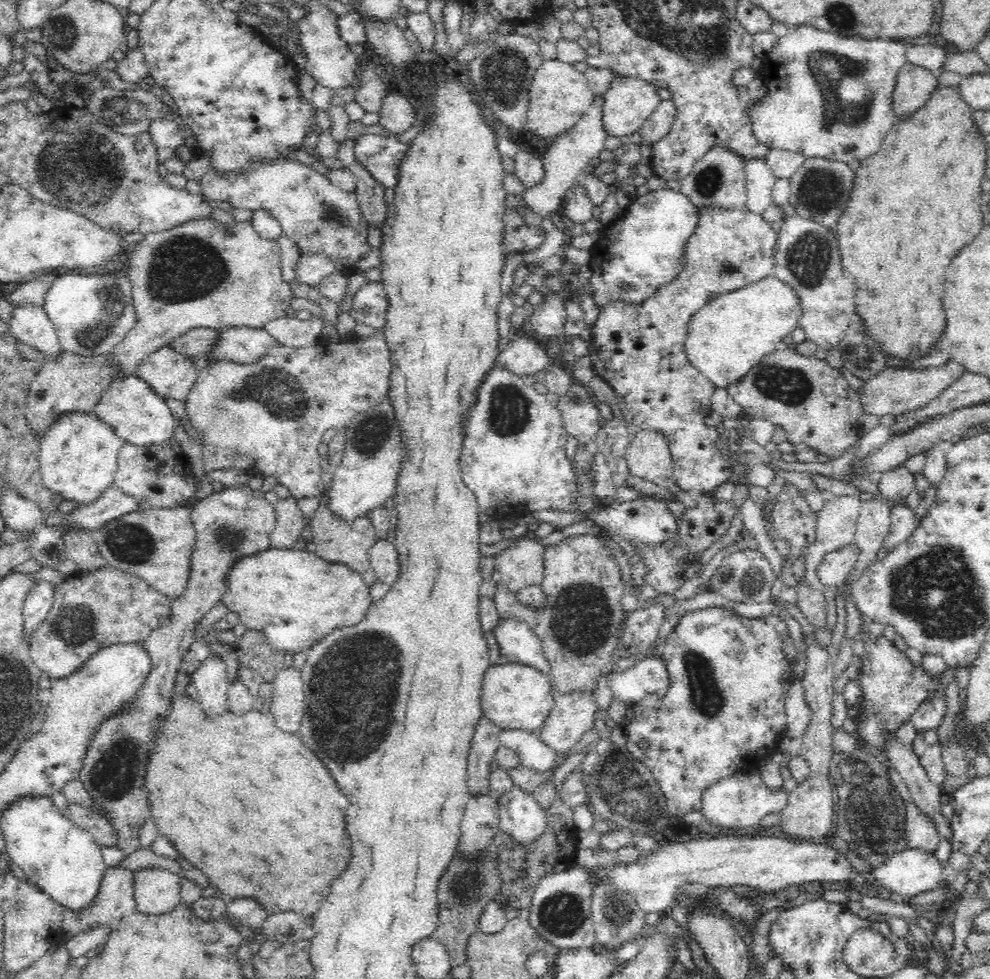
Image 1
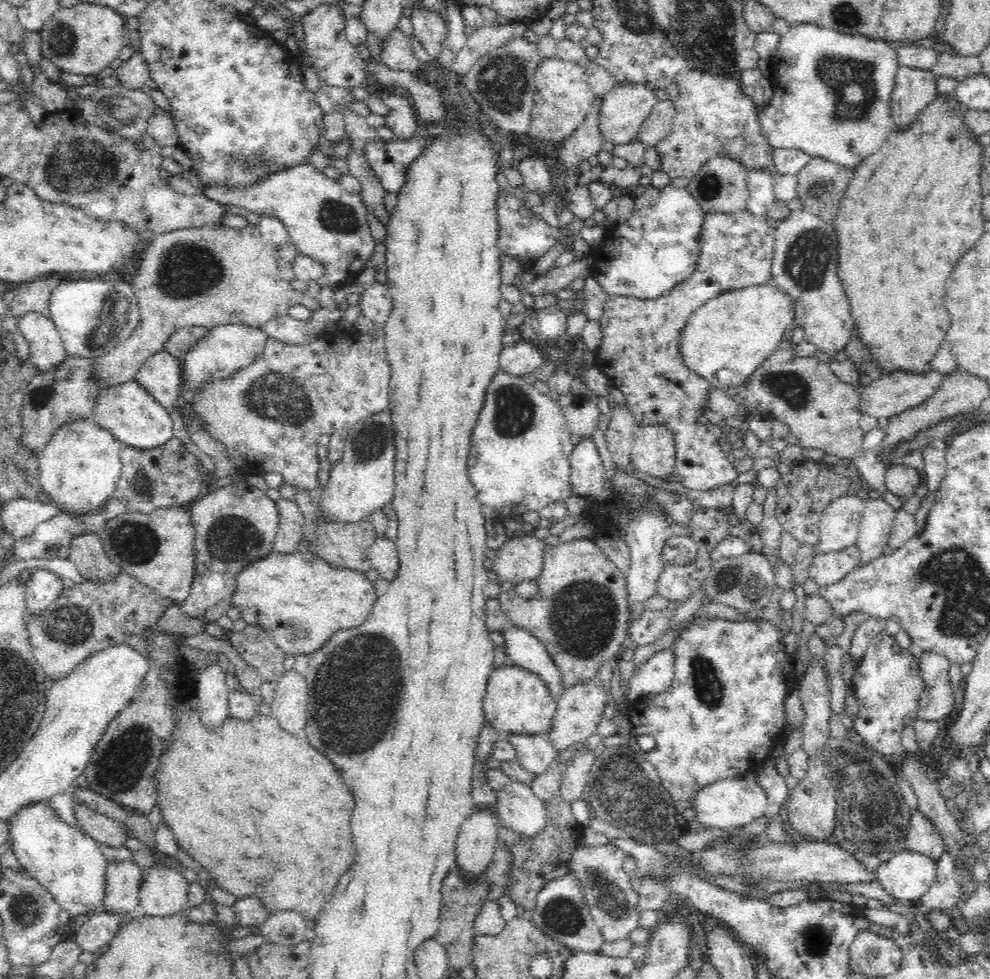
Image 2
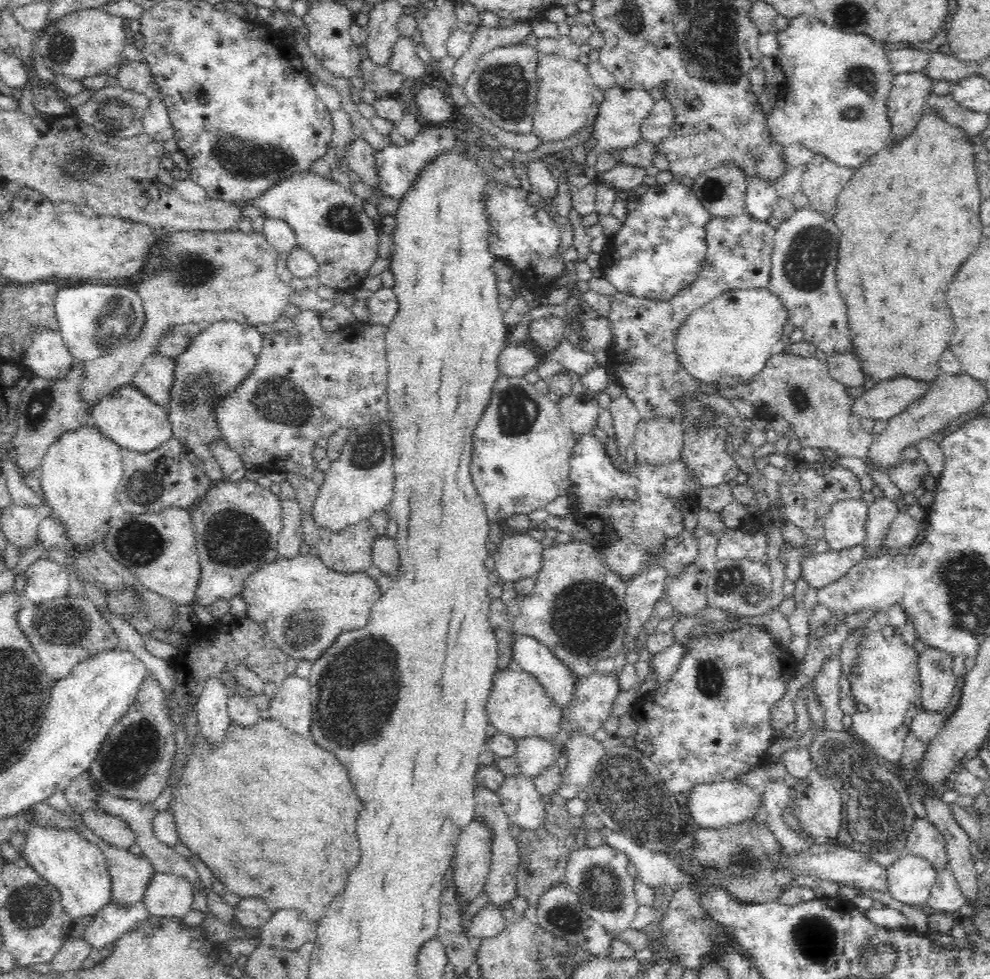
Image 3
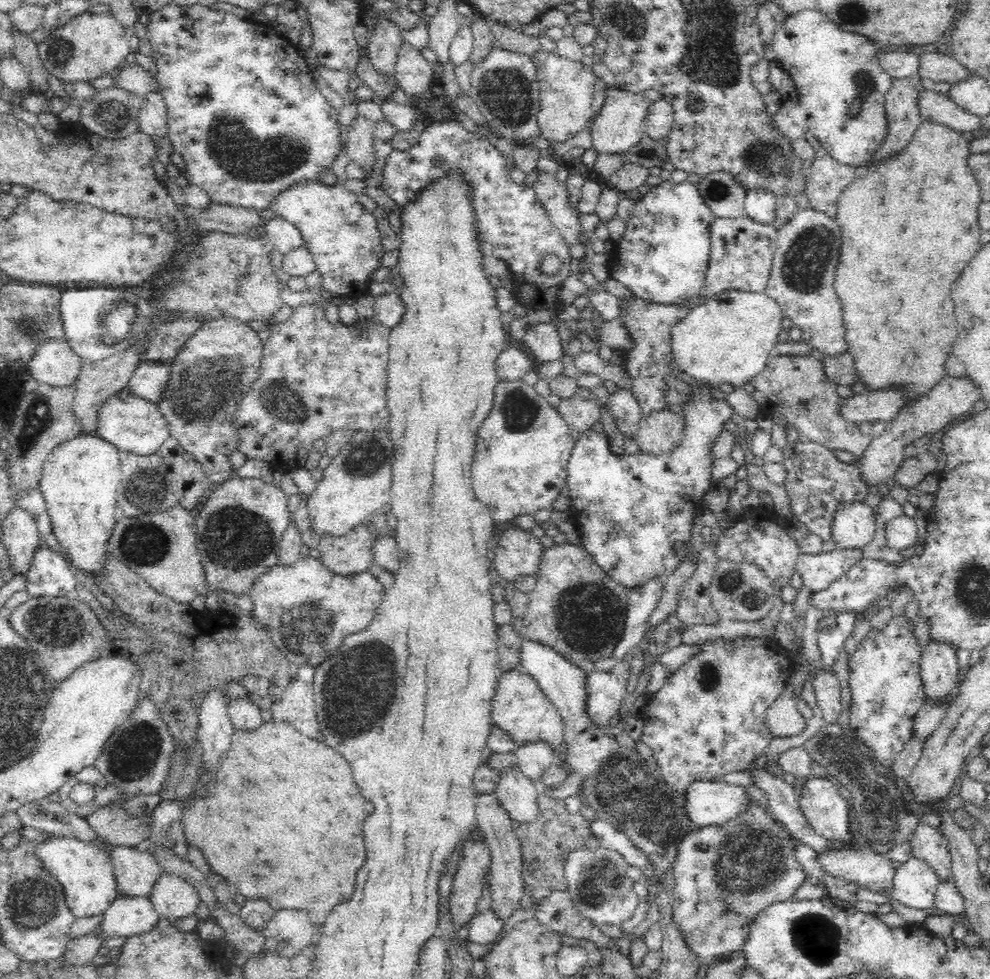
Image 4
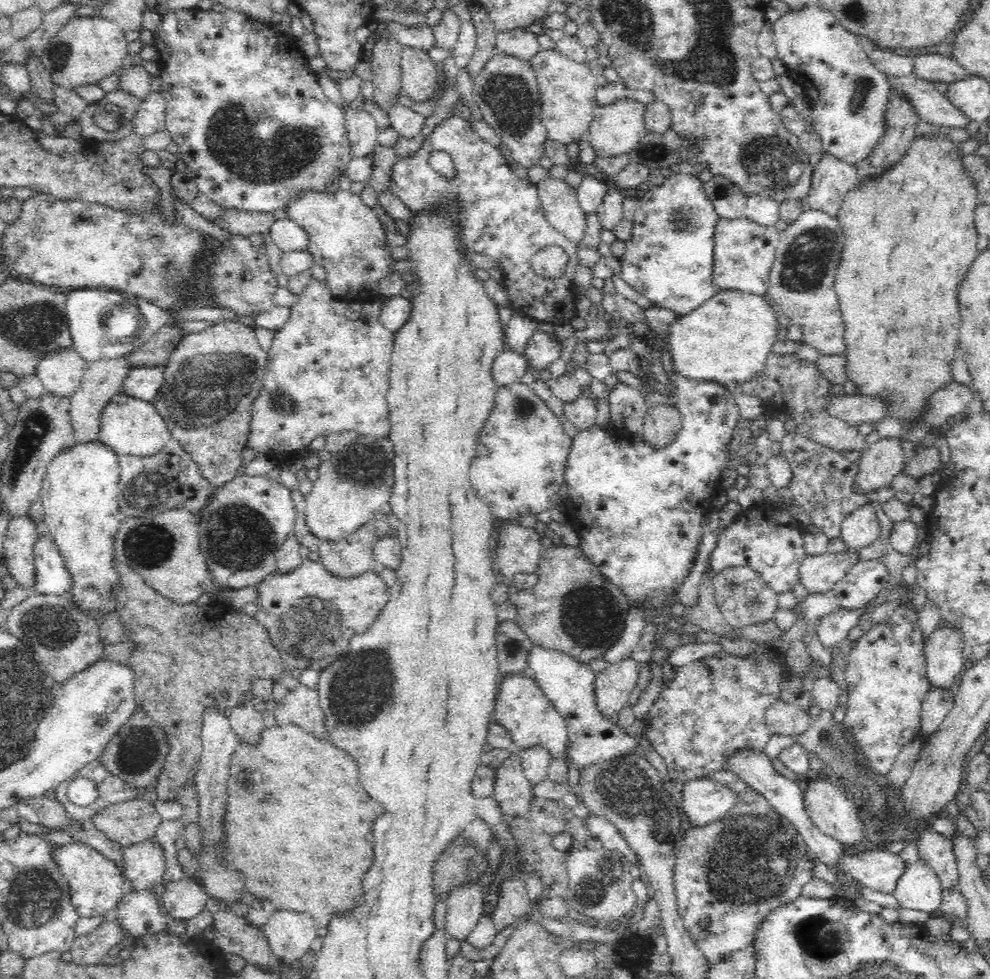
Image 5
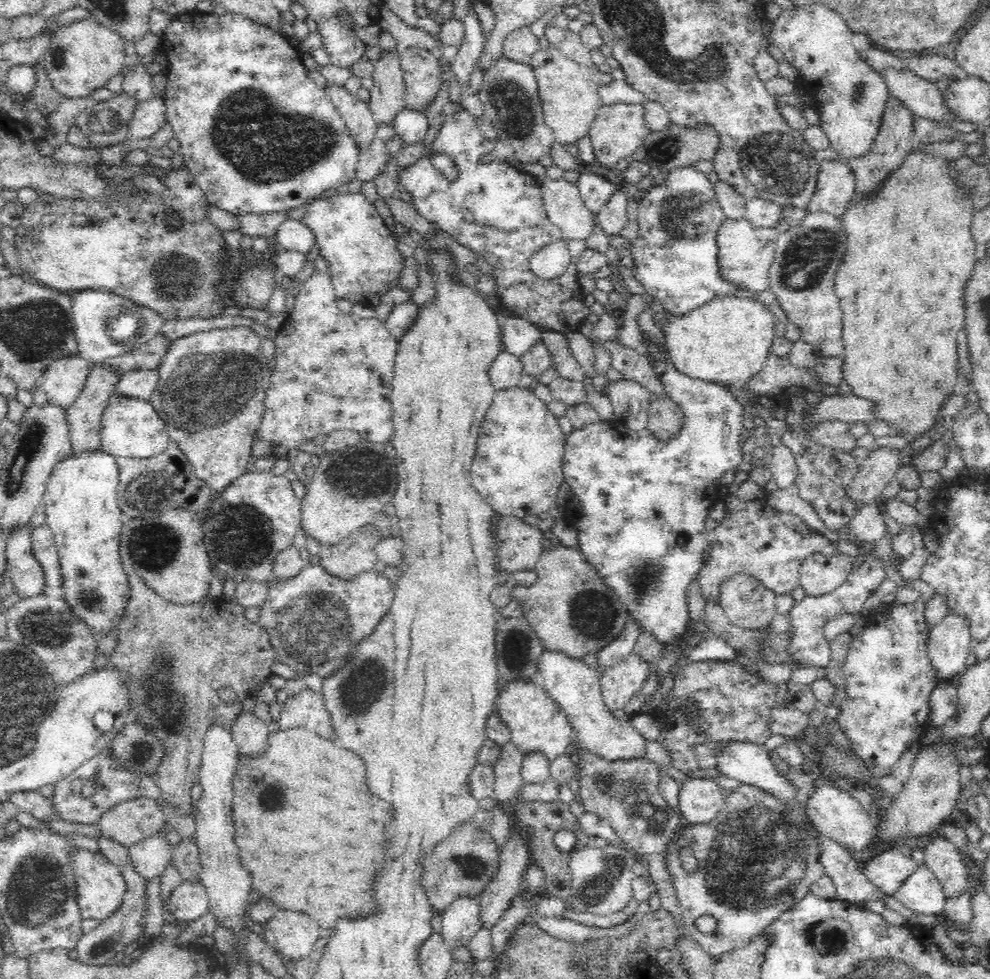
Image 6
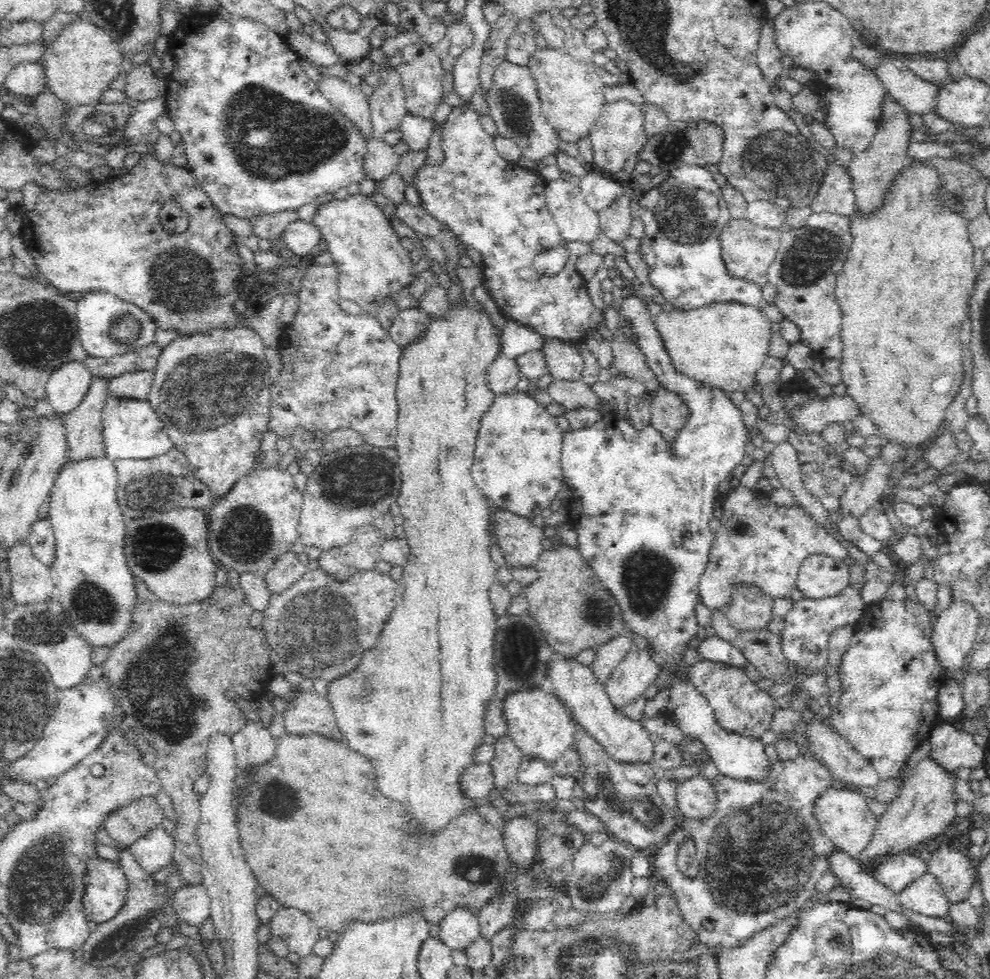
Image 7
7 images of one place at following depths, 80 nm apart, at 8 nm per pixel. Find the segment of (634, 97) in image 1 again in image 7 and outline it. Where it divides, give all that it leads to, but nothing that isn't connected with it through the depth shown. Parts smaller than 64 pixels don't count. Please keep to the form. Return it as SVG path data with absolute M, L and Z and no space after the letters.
M622 99L616 102L607 102L601 116L590 130L590 141L593 147L593 162L606 171L607 175L613 175L618 171L624 171L626 160L632 155L640 153L648 142L648 136L644 131L644 112L642 106Z

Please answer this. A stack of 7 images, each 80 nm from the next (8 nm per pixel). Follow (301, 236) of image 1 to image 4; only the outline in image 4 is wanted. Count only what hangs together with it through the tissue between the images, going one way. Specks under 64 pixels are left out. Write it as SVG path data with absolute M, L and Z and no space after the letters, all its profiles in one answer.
M320 181L306 185L295 185L293 189L286 190L270 208L276 216L286 219L296 225L304 235L305 248L312 254L317 270L322 275L321 288L328 292L334 292L341 298L360 298L370 292L370 284L374 272L382 266L384 246L382 246L382 234L378 230L378 221L373 211L369 211L360 202L359 196L349 192L336 184L328 186Z

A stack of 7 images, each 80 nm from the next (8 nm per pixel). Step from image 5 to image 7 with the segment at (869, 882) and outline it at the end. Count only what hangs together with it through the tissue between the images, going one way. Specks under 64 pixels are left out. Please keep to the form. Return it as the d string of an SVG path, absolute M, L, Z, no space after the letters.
M908 852L890 856L884 864L878 864L873 870L872 875L888 885L890 890L900 893L904 888L912 885L916 880L922 879L929 874L930 867L928 861L924 858L909 855Z

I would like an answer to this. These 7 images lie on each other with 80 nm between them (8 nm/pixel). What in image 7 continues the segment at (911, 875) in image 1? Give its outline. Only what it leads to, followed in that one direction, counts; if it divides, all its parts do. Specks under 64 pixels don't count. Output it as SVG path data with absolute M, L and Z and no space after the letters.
M930 873L904 888L898 895L907 910L932 918L948 919L950 902L939 881Z

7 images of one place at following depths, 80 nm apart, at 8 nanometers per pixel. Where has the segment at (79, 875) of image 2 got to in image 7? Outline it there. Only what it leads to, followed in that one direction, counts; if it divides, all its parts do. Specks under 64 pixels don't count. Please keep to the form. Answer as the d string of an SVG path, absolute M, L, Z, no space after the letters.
M102 857L90 864L84 894L84 913L89 921L103 924L122 910L128 898L129 883L120 864Z

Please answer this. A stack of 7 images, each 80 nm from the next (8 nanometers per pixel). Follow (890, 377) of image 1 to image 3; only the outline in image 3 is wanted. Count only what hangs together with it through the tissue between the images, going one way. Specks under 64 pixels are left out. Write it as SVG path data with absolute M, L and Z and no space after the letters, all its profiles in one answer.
M906 376L887 379L864 392L860 398L854 399L851 415L860 419L890 420L910 406L910 403L922 398L929 388L930 382Z

